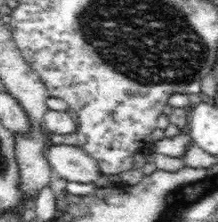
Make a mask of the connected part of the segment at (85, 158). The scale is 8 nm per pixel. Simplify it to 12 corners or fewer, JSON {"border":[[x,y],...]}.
{"border":[[48,143],[55,177],[95,183],[98,162],[81,145]]}

